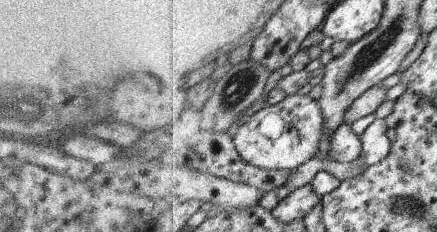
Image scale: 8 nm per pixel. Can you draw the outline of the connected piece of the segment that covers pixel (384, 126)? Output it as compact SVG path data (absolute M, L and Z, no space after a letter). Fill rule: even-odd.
M378 119L361 137L363 140L363 155L368 167L385 161L392 151L392 141L388 137L388 129L393 124L387 119Z

